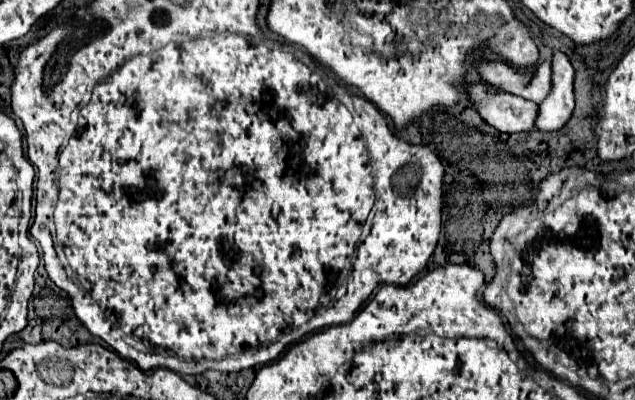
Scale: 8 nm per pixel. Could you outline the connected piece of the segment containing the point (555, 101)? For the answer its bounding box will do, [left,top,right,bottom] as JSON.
[538,51,574,131]

